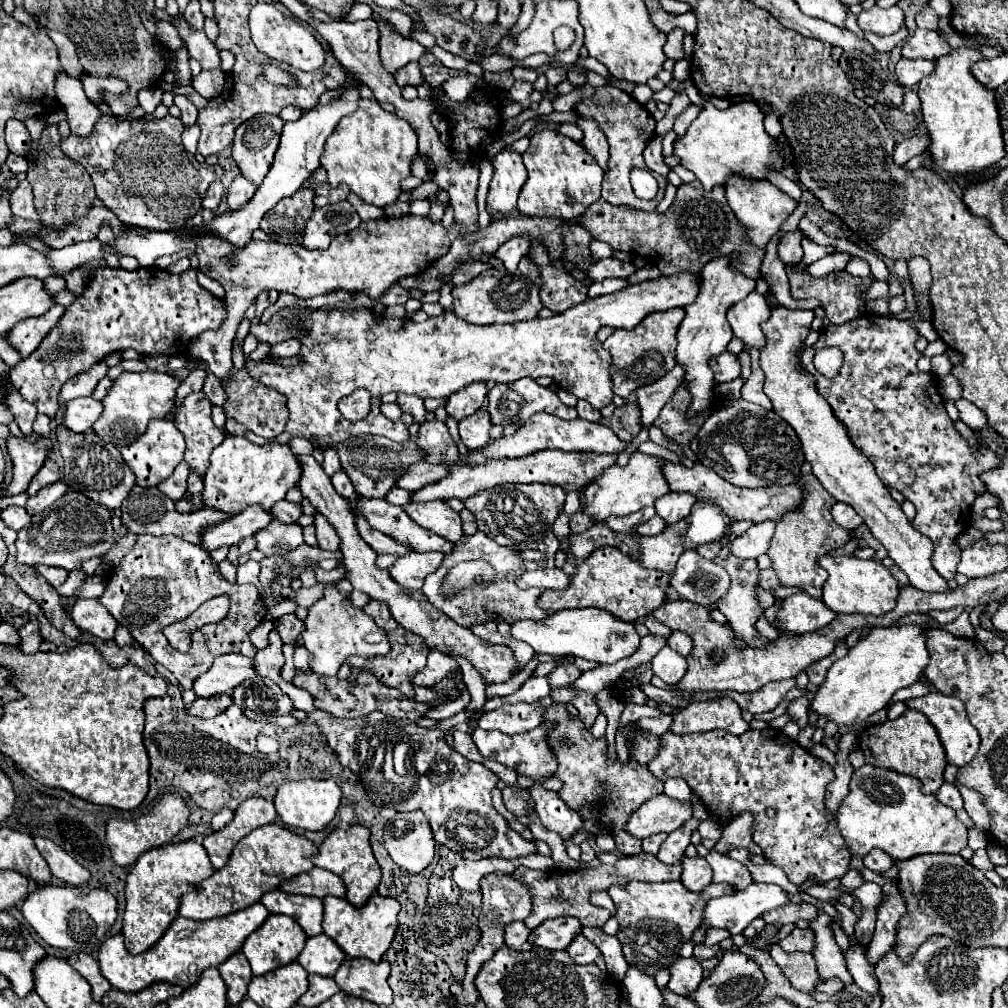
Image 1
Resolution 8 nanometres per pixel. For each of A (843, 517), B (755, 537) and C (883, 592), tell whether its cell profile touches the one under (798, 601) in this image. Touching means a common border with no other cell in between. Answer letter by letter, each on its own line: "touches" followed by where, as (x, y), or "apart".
A: apart
B: apart
C: touches (829, 607)

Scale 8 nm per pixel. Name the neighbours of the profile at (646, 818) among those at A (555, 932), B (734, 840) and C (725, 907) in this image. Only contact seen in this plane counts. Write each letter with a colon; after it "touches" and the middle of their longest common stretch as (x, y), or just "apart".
A: apart
B: apart
C: apart

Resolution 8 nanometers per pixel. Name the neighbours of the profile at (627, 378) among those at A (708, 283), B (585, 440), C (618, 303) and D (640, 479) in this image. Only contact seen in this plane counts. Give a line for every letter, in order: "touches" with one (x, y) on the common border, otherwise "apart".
A: touches (676, 333)
B: apart
C: touches (645, 317)
D: apart

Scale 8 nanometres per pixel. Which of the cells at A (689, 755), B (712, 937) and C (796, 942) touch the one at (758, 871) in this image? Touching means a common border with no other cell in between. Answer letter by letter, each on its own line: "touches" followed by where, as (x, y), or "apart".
A: touches (784, 872)
B: apart
C: apart

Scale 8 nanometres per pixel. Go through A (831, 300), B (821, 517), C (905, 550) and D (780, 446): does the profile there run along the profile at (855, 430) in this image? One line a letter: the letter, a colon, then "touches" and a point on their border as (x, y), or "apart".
A: touches (848, 321)
B: apart
C: touches (840, 420)
D: apart

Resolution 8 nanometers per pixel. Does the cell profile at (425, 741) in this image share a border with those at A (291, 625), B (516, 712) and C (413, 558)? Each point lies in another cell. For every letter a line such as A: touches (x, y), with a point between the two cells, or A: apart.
A: touches (279, 634)
B: apart
C: apart

